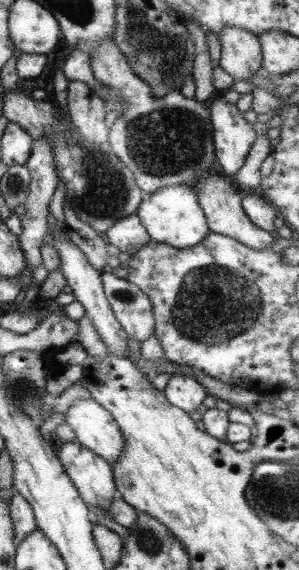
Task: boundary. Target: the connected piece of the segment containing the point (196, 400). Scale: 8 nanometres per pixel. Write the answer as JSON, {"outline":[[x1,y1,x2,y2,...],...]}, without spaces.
{"outline":[[172,375,162,390,164,398,184,413,194,413,206,396,205,390,191,377]]}

